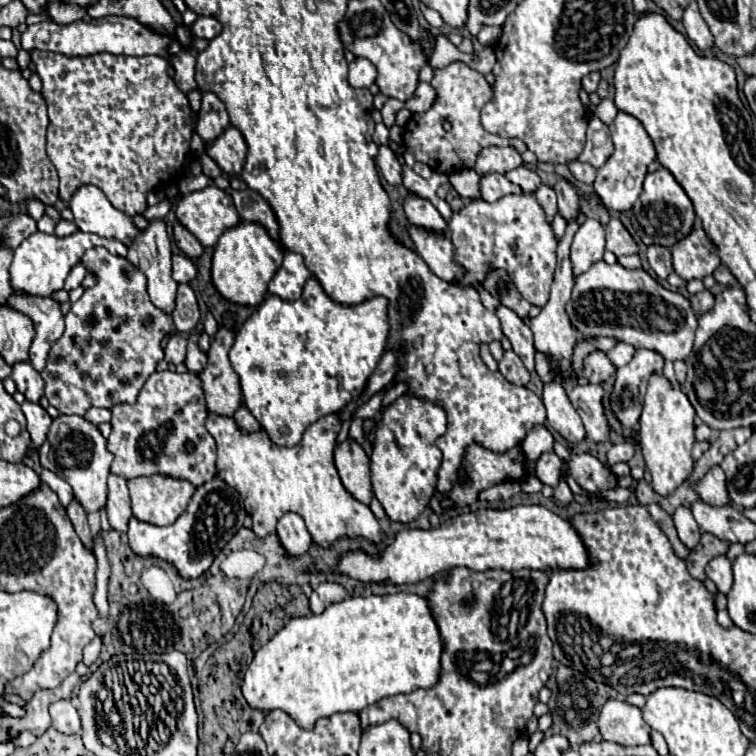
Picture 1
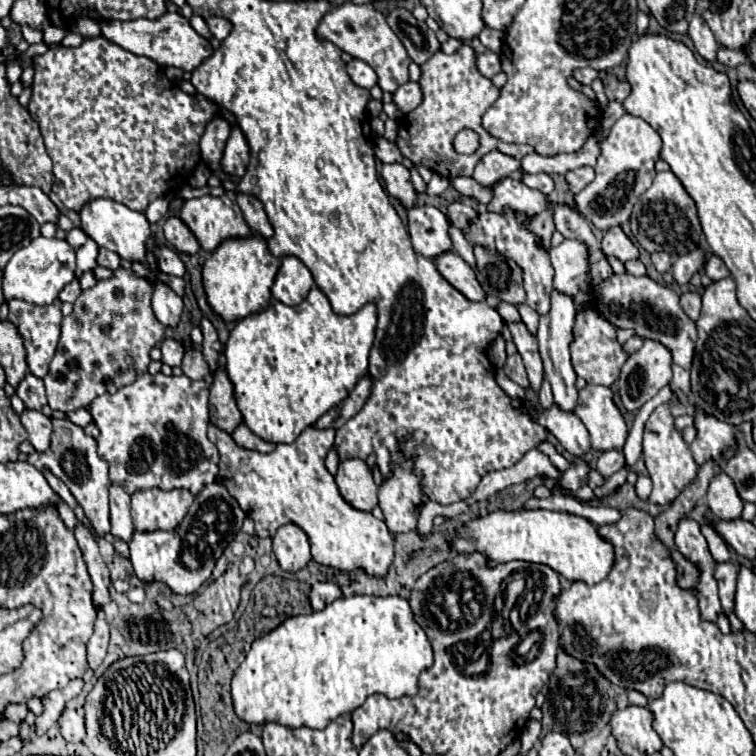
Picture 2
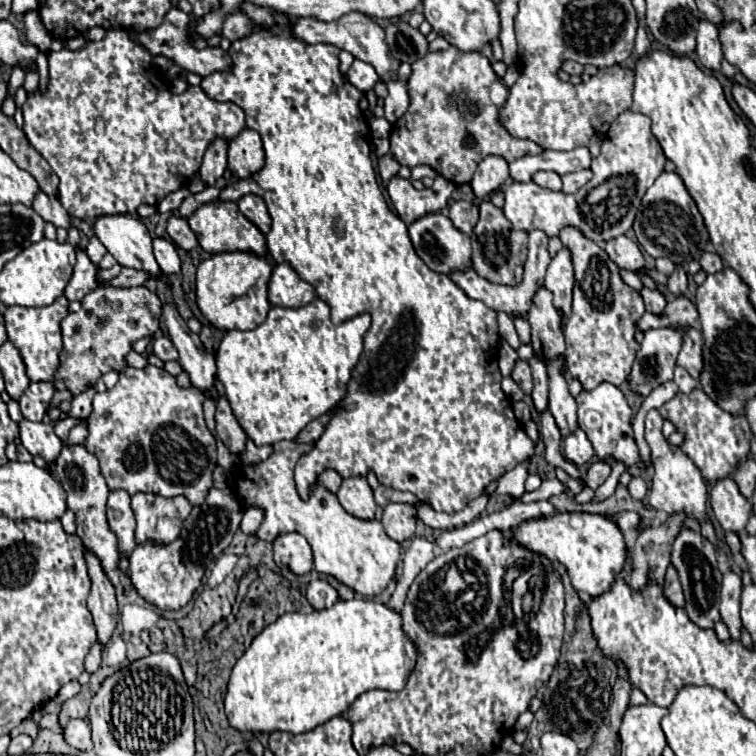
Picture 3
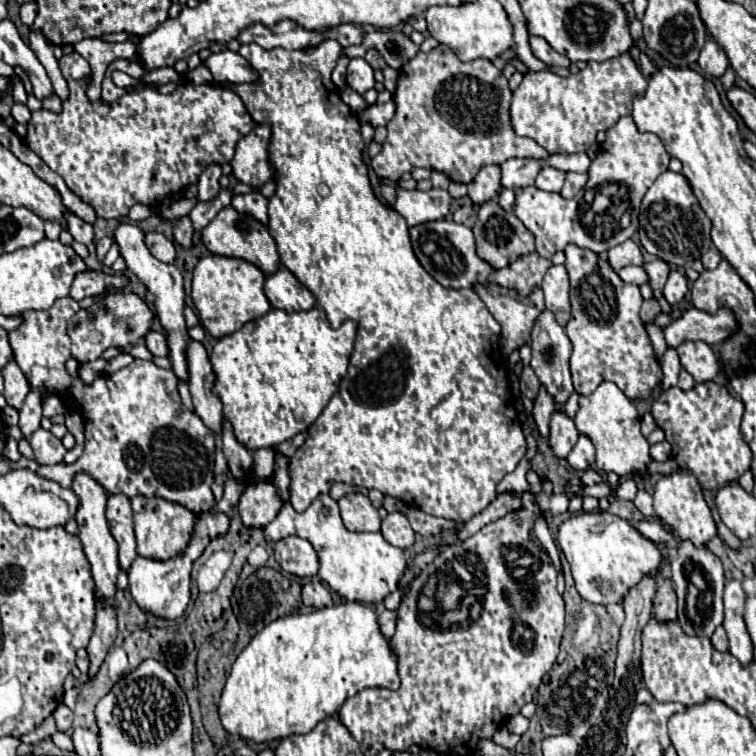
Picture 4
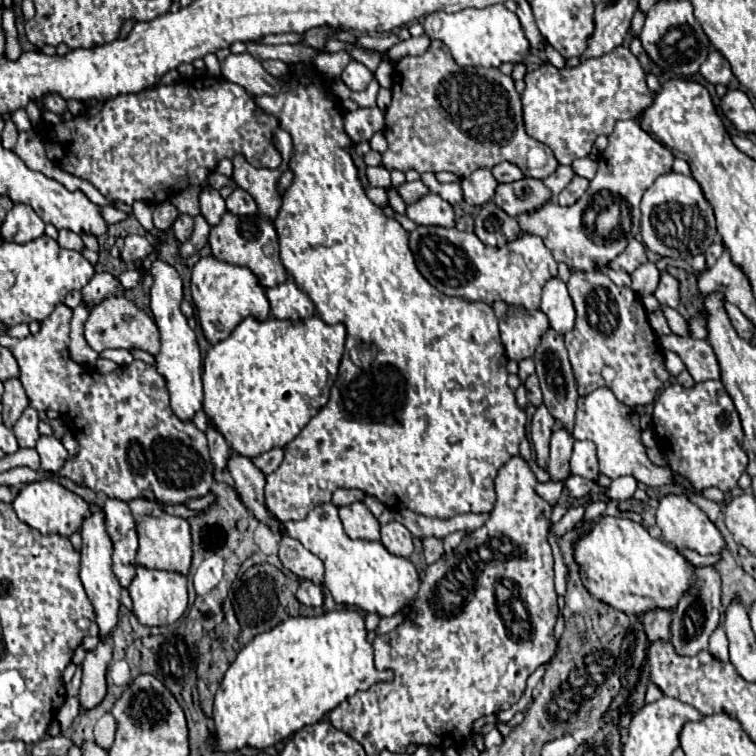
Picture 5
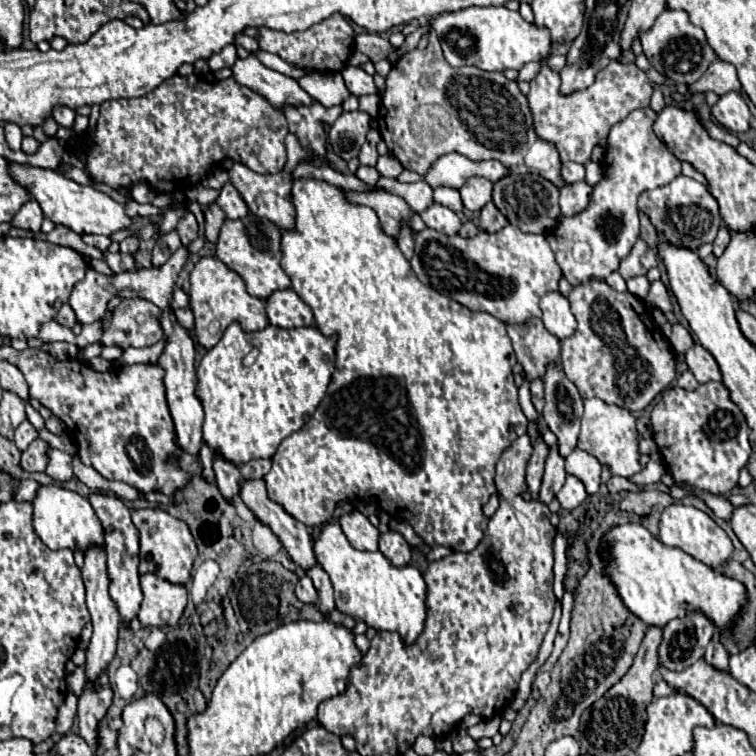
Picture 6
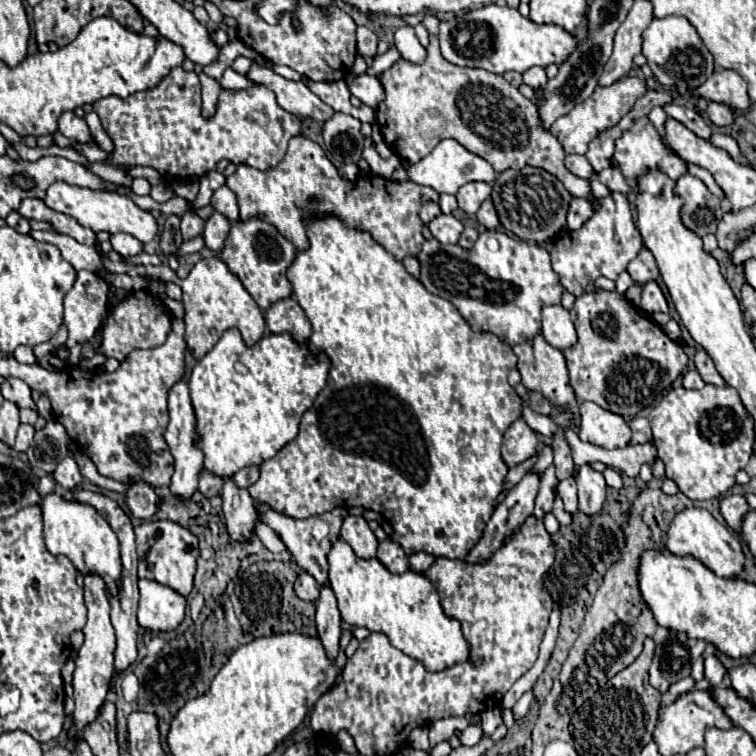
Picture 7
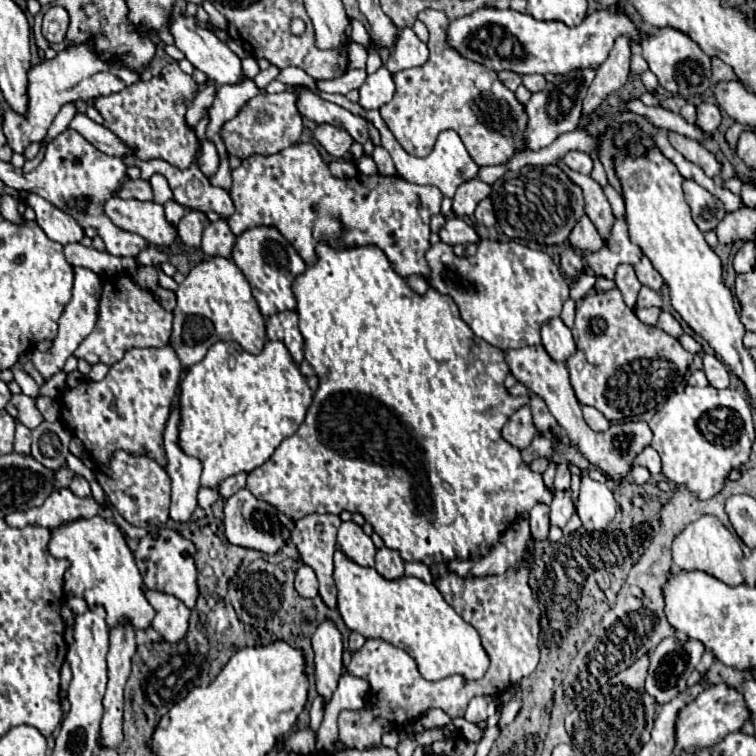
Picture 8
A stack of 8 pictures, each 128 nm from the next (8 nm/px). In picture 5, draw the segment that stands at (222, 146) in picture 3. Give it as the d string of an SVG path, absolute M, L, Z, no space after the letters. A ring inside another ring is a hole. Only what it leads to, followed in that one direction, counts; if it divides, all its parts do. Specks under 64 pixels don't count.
M206 188L202 194L200 194L200 210L202 210L202 216L206 218L206 222L210 226L216 226L222 218L222 214L226 212L226 204L222 200L222 196L218 194L218 190L214 188Z

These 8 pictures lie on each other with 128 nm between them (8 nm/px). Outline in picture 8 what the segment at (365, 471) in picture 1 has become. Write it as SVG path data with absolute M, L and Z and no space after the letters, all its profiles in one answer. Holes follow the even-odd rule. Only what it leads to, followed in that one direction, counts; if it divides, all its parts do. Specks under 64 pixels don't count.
M352 520L342 522L336 542L338 542L340 550L346 554L346 558L356 562L358 566L374 566L376 546L370 540L370 536L366 536L362 532L362 528L358 524L354 524Z

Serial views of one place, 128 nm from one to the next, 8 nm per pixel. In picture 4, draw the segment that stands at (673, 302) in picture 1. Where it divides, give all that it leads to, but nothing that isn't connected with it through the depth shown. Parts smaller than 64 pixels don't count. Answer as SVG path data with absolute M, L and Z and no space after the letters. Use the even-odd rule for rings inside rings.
M654 298L645 300L640 311L642 321L645 324L653 323L656 314L658 314L658 308L660 308L660 306L658 306L658 302L656 302ZM686 342L676 350L682 368L688 370L696 382L710 382L722 374L722 366L718 366L718 358L706 342Z

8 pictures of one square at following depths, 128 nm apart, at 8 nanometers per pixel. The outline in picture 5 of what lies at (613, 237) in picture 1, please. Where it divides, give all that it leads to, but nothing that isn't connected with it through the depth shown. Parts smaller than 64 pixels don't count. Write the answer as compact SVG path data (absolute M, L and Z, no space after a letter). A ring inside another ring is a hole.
M630 240L628 248L610 262L610 268L618 270L618 272L632 274L640 264L646 264L646 262L648 262L648 256L646 256L644 244L638 240Z

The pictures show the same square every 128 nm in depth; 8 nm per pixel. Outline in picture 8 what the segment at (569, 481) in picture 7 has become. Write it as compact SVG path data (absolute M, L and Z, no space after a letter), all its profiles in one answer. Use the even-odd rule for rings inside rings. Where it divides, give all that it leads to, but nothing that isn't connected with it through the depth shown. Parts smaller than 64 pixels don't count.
M570 490L556 492L554 500L550 504L550 524L564 528L572 514L574 514L574 504L572 504L572 498L570 498Z

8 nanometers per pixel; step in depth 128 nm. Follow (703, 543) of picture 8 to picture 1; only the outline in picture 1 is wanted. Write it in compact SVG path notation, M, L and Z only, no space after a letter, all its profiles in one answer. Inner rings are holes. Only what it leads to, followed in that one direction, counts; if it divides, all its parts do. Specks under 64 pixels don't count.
M652 374L640 418L640 448L646 460L646 468L652 474L652 488L660 496L670 496L694 468L694 416L694 408L682 390L672 386L662 374Z

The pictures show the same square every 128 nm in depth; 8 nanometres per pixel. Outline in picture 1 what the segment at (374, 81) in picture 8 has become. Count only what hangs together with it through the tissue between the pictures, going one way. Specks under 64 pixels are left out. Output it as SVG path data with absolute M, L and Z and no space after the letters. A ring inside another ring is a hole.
M356 58L348 64L348 82L352 88L368 88L376 80L376 68L370 60Z

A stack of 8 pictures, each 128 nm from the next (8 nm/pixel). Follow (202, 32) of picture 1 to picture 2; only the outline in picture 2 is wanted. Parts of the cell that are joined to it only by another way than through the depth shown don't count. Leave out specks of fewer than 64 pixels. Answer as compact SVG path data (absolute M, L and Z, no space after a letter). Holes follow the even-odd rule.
M212 16L206 20L206 24L208 24L208 28L216 40L224 40L232 30L232 24L222 16Z

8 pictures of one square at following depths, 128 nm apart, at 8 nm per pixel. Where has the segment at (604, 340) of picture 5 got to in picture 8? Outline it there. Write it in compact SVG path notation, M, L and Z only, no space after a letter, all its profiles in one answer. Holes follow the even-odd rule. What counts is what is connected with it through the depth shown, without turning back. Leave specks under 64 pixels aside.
M612 288L608 292L592 292L578 302L572 336L576 340L576 354L568 360L568 372L576 398L580 404L594 406L596 410L600 410L610 422L634 418L656 408L682 384L684 374L688 372L688 366L694 360L694 356L686 352L676 338L668 336L660 328L640 322L634 310L624 304L624 298L618 288Z

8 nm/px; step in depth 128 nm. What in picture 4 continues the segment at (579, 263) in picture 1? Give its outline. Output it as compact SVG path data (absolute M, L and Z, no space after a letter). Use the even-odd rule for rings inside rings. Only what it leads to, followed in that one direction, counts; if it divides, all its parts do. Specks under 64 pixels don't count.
M552 266L542 280L542 292L546 300L546 308L554 314L560 326L566 326L570 320L570 284L568 272L564 266Z

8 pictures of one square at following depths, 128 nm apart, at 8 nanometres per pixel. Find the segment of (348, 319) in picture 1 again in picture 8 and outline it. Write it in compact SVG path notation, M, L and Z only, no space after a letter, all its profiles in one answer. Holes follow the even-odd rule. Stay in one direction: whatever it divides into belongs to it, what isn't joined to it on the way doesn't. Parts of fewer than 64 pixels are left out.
M216 342L208 350L204 360L188 368L184 380L180 382L180 394L178 394L180 418L182 418L178 432L178 446L182 446L184 454L196 456L202 462L204 468L200 486L216 488L216 484L220 484L232 474L252 472L254 468L262 466L274 454L276 446L284 438L292 436L304 422L306 410L312 402L316 388L318 388L318 378L302 376L282 342L268 342L258 356L248 354L236 342Z

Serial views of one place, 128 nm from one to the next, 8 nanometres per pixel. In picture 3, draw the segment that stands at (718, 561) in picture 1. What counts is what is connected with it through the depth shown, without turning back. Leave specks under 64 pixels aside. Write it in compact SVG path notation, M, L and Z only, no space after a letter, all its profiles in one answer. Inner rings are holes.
M726 572L722 582L722 600L720 600L720 614L722 622L728 626L730 636L734 640L740 640L740 592L742 592L742 580L736 572Z

